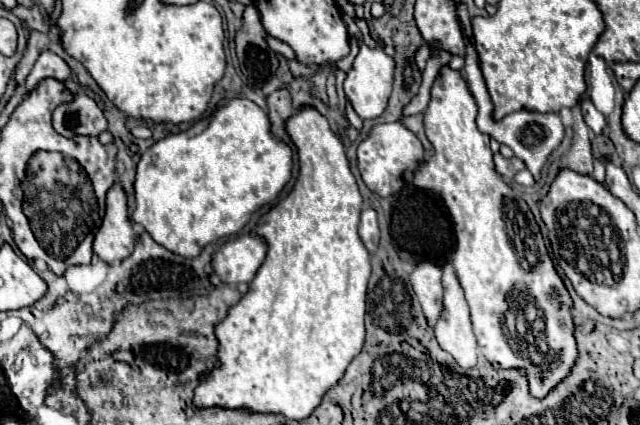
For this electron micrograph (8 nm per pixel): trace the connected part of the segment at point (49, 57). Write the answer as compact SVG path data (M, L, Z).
M43 51L33 67L33 71L29 73L27 81L25 81L25 93L29 93L41 79L45 77L53 77L59 81L69 81L73 79L71 67L53 51Z

